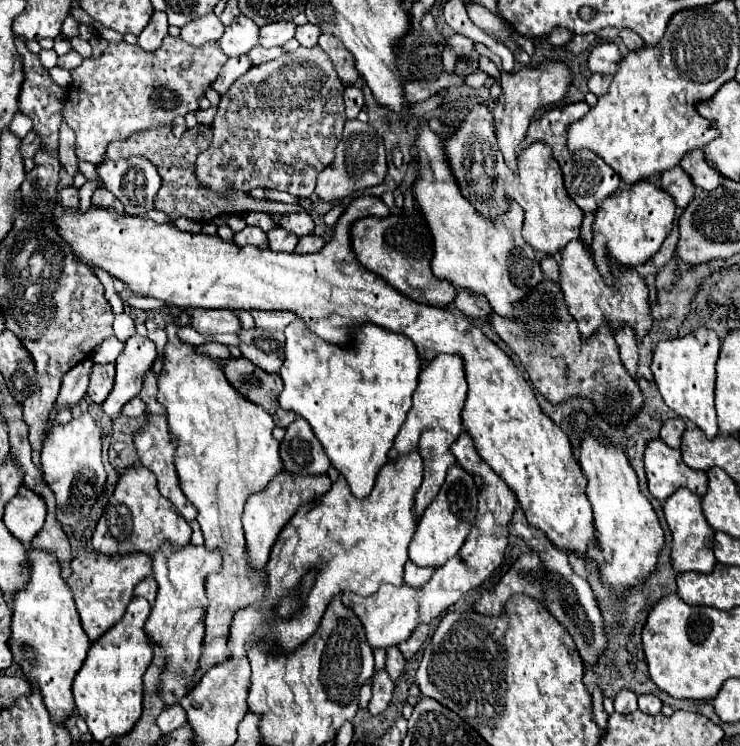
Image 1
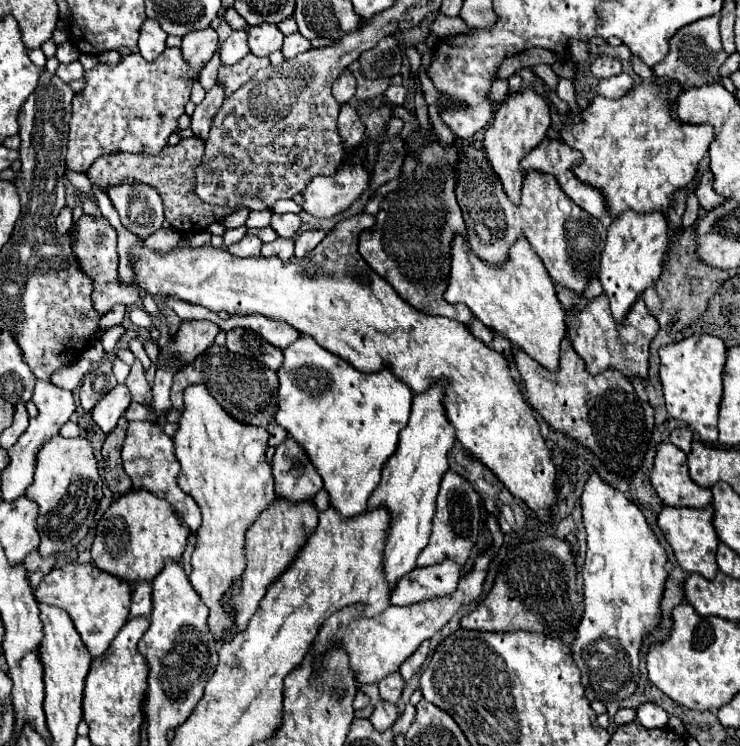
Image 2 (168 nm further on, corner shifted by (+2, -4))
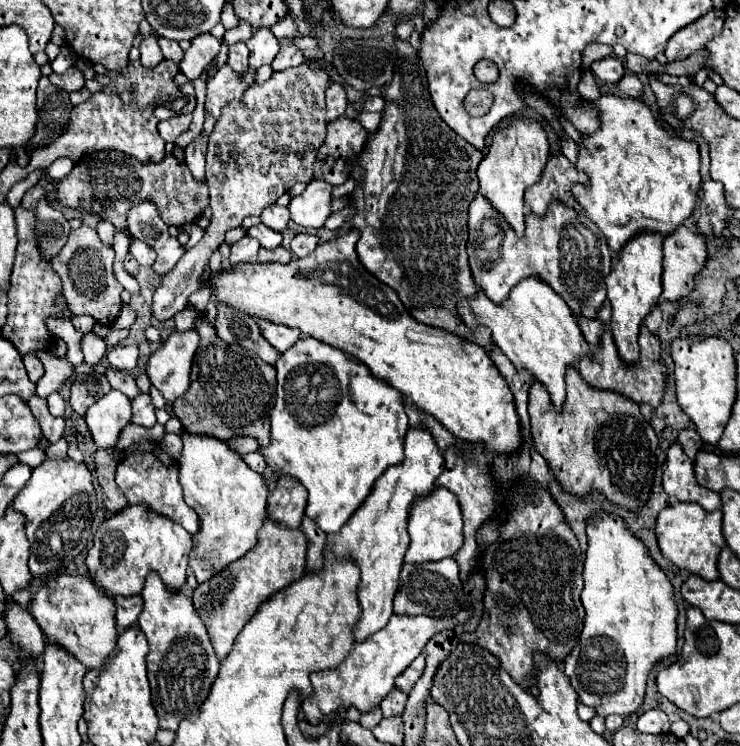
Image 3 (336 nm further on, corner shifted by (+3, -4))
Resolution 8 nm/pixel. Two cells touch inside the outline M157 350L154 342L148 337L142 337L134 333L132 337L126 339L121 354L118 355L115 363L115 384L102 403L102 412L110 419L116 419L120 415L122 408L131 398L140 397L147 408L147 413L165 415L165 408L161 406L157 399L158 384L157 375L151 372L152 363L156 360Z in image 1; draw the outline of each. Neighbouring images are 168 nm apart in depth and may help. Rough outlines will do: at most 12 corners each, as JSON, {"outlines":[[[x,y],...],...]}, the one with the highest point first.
{"outlines":[[[134,333],[115,363],[115,384],[101,405],[116,419],[137,397],[156,346]],[[148,371],[137,397],[147,413],[165,415],[157,399],[157,375]]]}

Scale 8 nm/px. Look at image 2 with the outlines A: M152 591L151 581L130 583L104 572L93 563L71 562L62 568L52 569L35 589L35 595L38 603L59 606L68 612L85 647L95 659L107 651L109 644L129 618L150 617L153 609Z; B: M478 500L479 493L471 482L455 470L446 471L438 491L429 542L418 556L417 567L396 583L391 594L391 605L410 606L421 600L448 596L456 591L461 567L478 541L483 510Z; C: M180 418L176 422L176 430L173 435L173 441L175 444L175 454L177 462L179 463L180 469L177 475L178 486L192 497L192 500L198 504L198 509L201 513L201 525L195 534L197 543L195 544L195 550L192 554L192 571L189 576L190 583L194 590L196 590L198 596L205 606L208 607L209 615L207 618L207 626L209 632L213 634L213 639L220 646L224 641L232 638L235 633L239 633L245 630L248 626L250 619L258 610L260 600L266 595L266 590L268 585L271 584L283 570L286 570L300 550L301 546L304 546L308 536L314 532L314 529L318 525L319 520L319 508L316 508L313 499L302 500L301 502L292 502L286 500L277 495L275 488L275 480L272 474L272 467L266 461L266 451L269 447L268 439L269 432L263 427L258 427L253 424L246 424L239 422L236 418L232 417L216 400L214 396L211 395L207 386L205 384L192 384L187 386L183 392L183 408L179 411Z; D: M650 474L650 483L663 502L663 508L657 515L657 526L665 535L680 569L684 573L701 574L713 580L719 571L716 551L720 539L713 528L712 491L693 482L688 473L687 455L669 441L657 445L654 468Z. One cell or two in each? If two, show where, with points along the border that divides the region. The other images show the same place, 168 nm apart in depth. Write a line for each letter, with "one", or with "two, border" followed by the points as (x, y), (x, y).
A: two, border (133, 583), (131, 600), (129, 617)
B: two, border (417, 567), (432, 565), (445, 559), (451, 560), (460, 567)
C: two, border (277, 495), (244, 535), (245, 567), (225, 599), (234, 611), (235, 632)
D: two, border (710, 505), (707, 504), (701, 507), (663, 506)

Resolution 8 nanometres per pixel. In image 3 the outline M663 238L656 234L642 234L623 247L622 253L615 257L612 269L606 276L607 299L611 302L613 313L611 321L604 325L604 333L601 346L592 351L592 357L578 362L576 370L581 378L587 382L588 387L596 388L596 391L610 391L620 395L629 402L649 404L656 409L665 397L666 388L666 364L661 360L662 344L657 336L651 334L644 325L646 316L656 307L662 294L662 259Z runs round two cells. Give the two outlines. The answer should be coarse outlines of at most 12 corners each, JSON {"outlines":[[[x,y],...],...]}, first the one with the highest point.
{"outlines":[[[642,234],[606,276],[618,356],[639,363],[638,337],[662,294],[663,238]],[[605,324],[600,348],[576,370],[588,387],[656,409],[665,397],[662,344],[640,328],[626,366]]]}

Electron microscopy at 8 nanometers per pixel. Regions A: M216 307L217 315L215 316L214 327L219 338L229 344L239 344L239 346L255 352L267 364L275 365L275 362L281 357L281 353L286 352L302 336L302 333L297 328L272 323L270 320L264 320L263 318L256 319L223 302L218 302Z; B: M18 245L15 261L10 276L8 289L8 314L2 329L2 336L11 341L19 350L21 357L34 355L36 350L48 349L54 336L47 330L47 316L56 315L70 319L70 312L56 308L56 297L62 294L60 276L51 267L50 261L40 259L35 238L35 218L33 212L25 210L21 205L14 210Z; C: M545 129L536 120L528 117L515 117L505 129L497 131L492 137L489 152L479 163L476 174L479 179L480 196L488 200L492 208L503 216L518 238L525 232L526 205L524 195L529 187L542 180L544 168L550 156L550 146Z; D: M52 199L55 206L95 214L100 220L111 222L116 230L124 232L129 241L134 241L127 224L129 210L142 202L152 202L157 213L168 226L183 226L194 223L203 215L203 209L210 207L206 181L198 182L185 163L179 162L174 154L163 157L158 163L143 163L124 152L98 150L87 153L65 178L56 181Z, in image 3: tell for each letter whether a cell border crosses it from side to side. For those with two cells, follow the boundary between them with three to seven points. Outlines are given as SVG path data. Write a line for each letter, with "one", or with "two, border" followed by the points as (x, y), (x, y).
A: two, border (256, 319), (256, 325), (262, 337), (280, 353)
B: one
C: one
D: one

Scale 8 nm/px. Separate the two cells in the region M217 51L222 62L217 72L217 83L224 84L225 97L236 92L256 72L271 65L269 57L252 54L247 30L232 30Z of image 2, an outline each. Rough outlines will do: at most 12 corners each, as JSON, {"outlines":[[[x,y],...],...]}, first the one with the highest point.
{"outlines":[[[247,30],[232,34],[217,49],[223,66],[251,52]],[[250,52],[233,66],[220,65],[217,83],[225,97],[256,72],[268,68],[269,57]]]}

